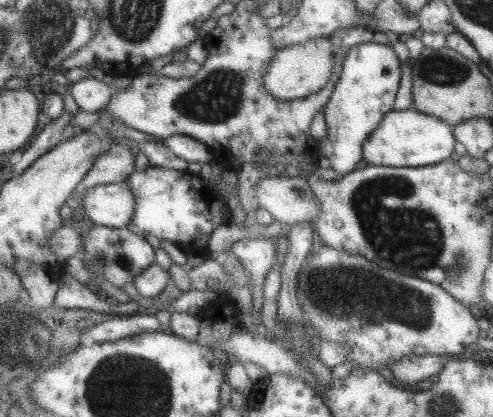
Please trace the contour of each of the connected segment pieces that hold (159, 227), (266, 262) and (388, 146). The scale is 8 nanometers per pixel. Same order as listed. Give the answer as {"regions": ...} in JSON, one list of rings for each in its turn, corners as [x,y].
{"regions":[[[[150,164],[144,170],[135,170],[126,181],[135,198],[135,211],[127,230],[142,236],[152,234],[160,241],[168,240],[188,256],[210,258],[210,234],[221,224],[231,222],[228,204],[218,188],[211,188],[200,175],[188,169],[176,170]]],[[[270,239],[238,240],[232,244],[230,253],[251,275],[253,300],[257,306],[265,302],[263,282],[276,262],[276,245]]],[[[415,108],[394,110],[385,114],[378,128],[365,139],[363,159],[368,165],[387,167],[420,167],[433,165],[450,158],[456,137],[451,125],[436,116],[418,112]]]]}

